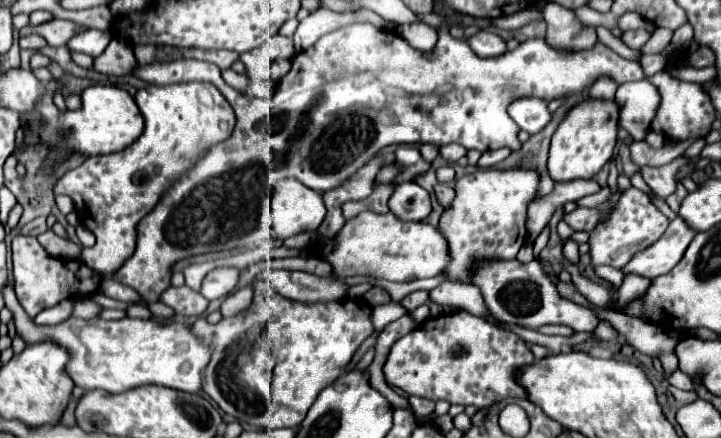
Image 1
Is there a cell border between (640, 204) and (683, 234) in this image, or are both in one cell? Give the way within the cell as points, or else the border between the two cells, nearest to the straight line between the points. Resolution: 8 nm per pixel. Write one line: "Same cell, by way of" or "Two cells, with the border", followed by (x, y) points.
Two cells, with the border (622, 270), (637, 253), (653, 246), (653, 243), (656, 243), (663, 236), (670, 220)

